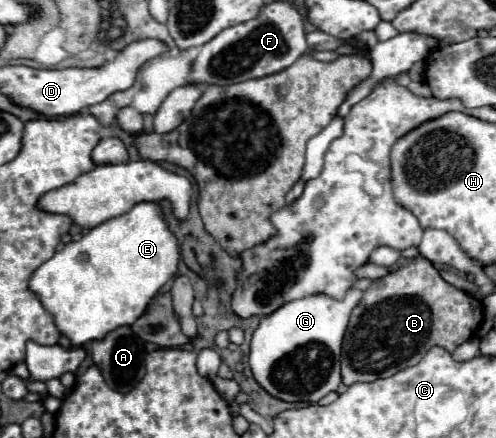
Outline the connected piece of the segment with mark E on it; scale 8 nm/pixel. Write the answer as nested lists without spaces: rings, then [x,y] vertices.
[[[158,202],[136,204],[130,212],[118,218],[110,218],[92,228],[78,242],[66,244],[50,260],[46,260],[30,278],[30,290],[38,294],[44,308],[54,316],[58,330],[70,338],[74,346],[82,346],[90,340],[102,340],[108,332],[120,326],[132,326],[142,312],[146,312],[150,300],[158,290],[178,272],[180,244],[172,234],[168,222],[162,216]]]

